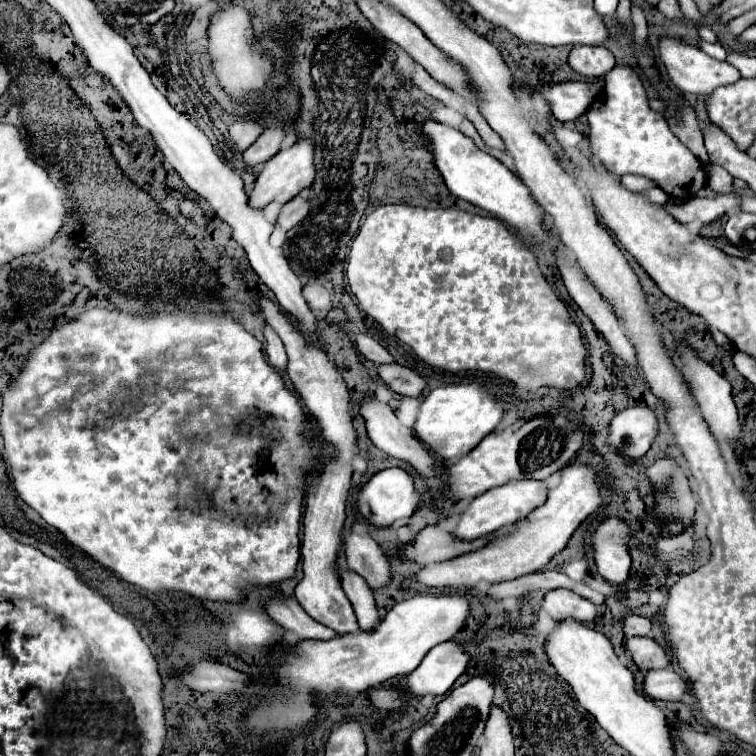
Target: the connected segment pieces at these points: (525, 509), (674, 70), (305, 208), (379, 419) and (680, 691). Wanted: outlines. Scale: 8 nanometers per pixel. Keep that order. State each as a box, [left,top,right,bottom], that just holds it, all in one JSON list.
[[451,481,547,541],[659,37,741,95],[275,195,311,231],[361,395,433,477],[643,669,687,701]]

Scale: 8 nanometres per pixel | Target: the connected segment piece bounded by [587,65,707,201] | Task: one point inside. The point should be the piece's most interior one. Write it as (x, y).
(627, 136)

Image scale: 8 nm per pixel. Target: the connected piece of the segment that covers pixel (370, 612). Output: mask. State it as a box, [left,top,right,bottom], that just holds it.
[337,569,379,631]

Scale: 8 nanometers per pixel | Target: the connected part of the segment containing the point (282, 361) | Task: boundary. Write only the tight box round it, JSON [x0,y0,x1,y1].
[265,325,287,377]

